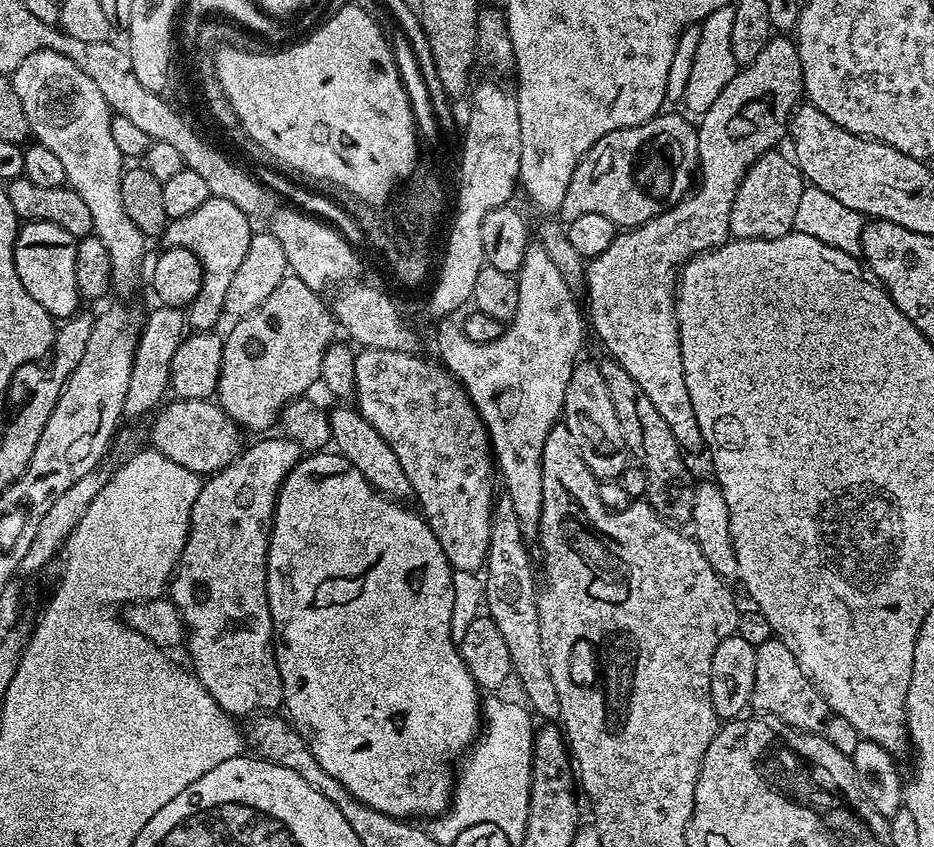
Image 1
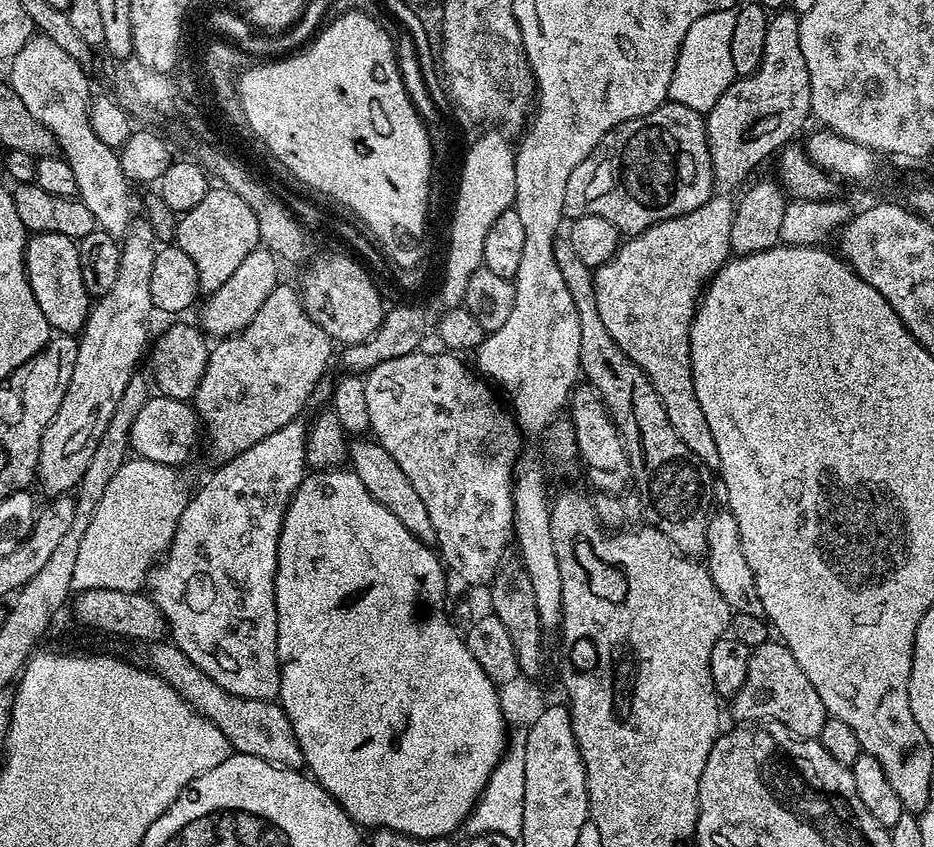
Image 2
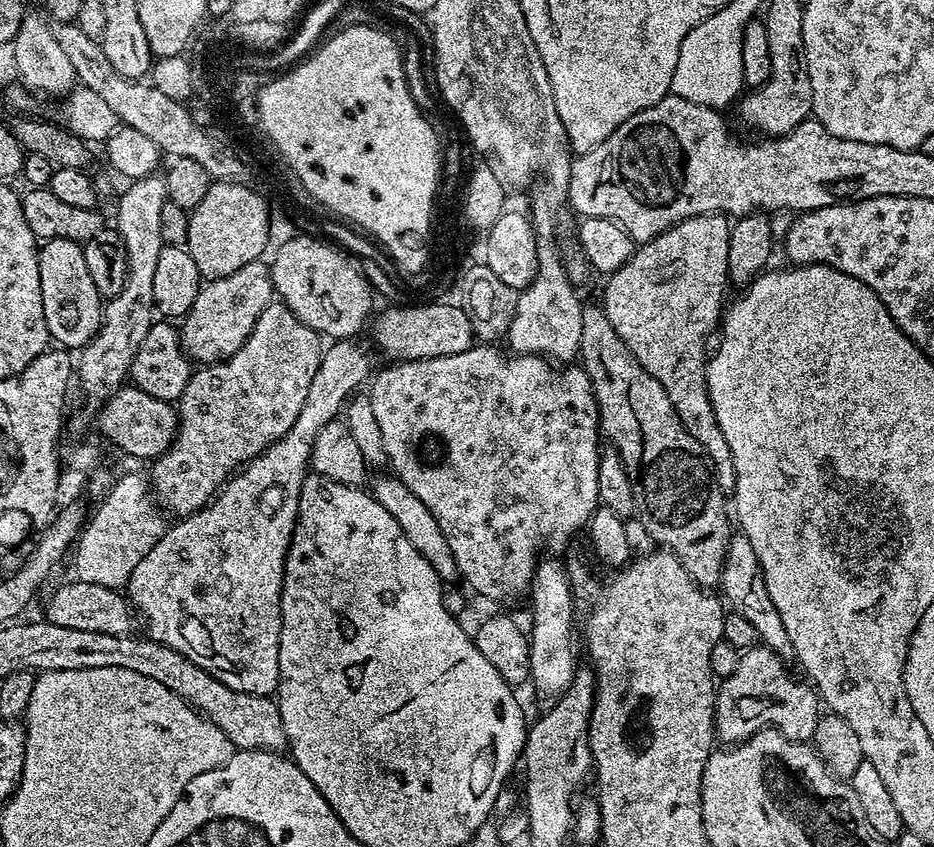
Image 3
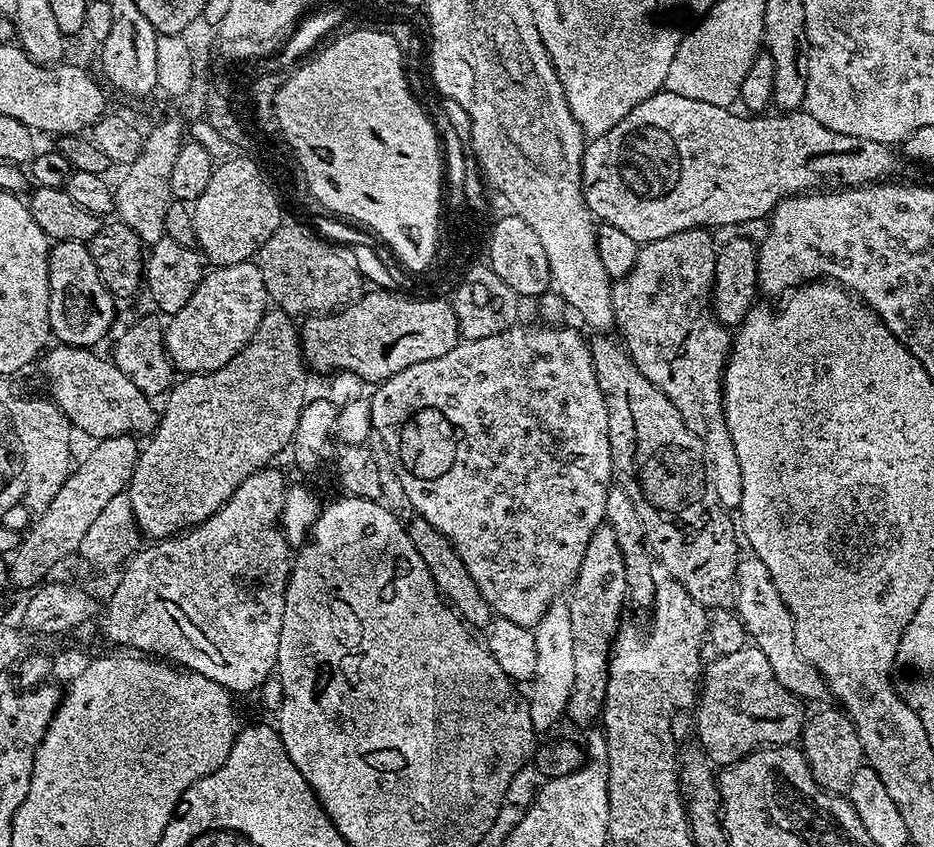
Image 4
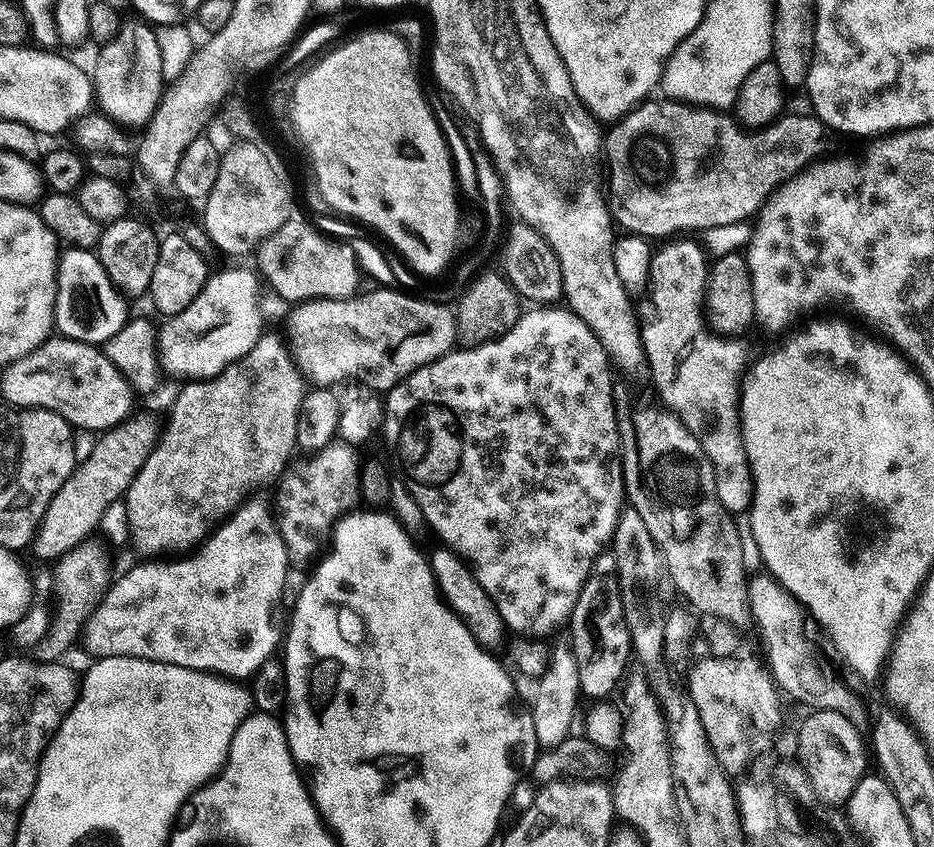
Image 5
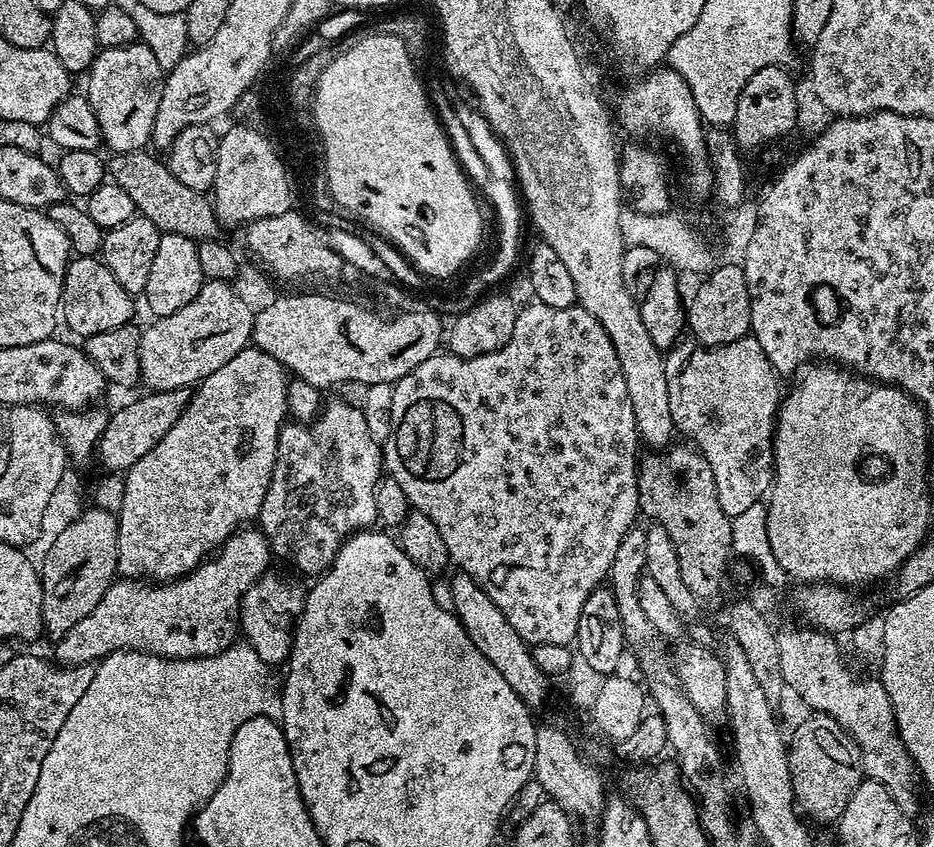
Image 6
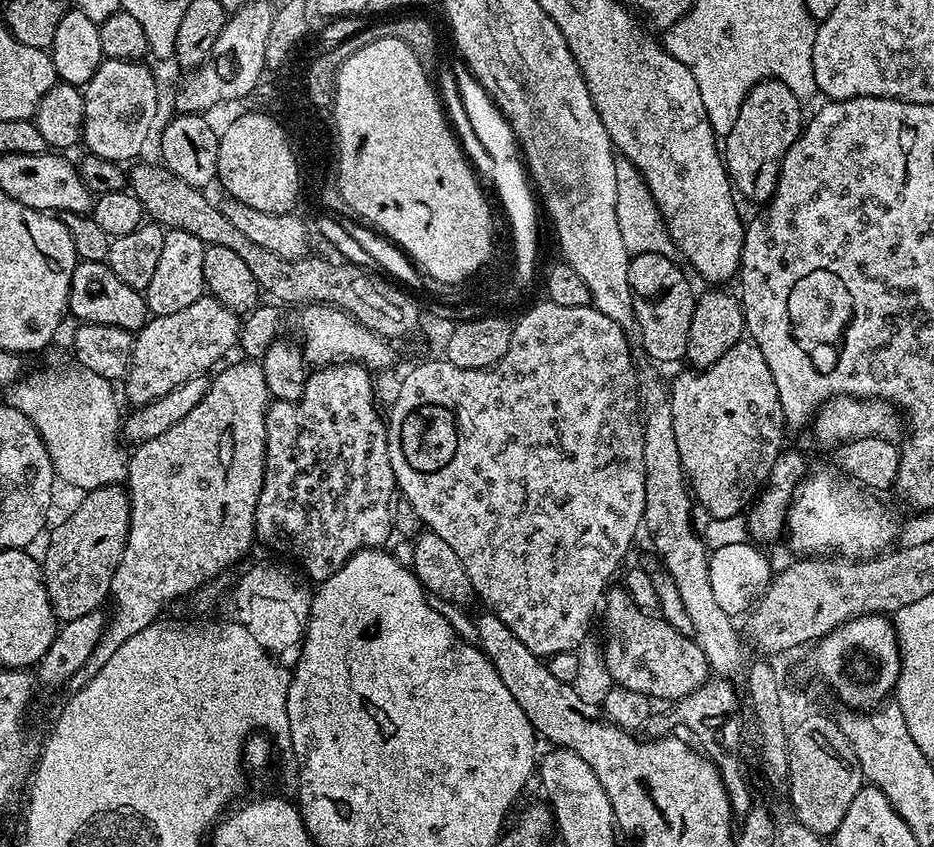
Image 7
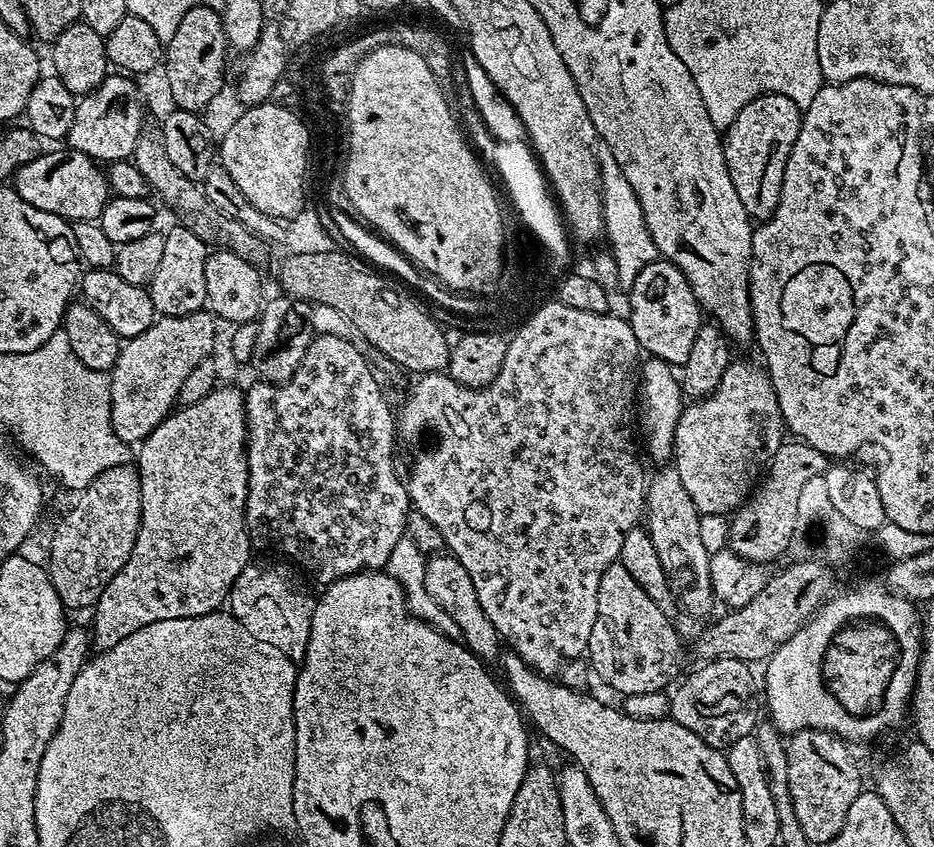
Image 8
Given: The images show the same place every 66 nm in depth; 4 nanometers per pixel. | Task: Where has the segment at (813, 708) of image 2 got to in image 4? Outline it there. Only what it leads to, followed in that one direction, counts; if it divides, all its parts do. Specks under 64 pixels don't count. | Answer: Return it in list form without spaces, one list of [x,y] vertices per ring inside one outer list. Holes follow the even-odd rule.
[[[745,646],[734,654],[717,655],[715,659],[709,664],[707,661],[703,669],[704,685],[696,708],[699,747],[713,765],[738,762],[757,746],[792,744],[801,739],[806,719],[805,713],[800,713],[801,701],[774,678],[774,670],[770,670],[770,662],[766,662],[766,654],[760,648]],[[768,724],[776,724],[776,728],[768,728]]]

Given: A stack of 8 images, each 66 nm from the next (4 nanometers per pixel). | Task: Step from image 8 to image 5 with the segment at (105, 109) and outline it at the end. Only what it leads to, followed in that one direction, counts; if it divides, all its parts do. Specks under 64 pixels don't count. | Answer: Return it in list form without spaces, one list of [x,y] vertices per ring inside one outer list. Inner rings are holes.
[[[125,19],[109,44],[103,45],[96,56],[96,65],[90,68],[94,100],[99,111],[125,129],[140,130],[148,123],[160,105],[166,81],[162,74],[162,50],[158,50],[156,28],[143,19]]]

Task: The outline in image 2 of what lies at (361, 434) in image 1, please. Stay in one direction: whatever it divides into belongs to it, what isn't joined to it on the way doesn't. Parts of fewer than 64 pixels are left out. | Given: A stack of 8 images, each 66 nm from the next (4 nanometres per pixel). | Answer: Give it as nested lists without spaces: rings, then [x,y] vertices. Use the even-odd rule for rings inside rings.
[[[374,438],[353,439],[348,445],[347,459],[350,461],[350,471],[358,478],[358,482],[362,482],[362,486],[366,486],[370,498],[386,506],[386,510],[390,510],[390,514],[394,514],[394,518],[398,518],[398,522],[402,522],[402,526],[406,526],[406,530],[410,530],[410,534],[417,536],[422,543],[429,546],[436,544],[434,522],[430,522],[430,514],[426,514],[422,497],[418,495],[418,490],[414,490],[414,486],[410,486],[410,478],[402,474],[402,466],[390,458],[378,441]]]

